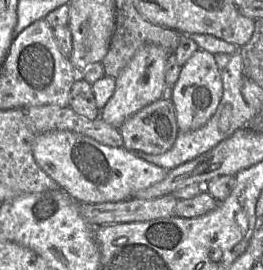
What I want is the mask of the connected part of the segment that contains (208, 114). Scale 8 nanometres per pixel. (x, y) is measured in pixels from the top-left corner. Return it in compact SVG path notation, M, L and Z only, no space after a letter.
M198 49L182 67L178 80L172 87L171 101L175 107L180 132L201 128L215 113L223 96L220 69L212 53Z

